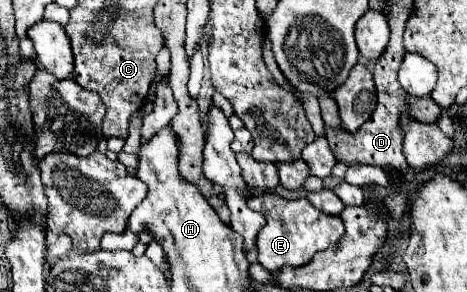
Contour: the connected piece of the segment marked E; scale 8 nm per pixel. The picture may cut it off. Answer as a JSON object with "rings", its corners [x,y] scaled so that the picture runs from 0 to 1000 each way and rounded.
{"rings":[[[548,664],[531,678],[531,705],[548,726],[561,726],[570,747],[570,774],[548,815],[548,849],[552,897],[587,938],[595,938],[608,911],[638,918],[660,904],[677,863],[719,836],[737,801],[737,767],[724,740],[702,740],[685,726],[655,678],[608,685],[587,664]]]}

